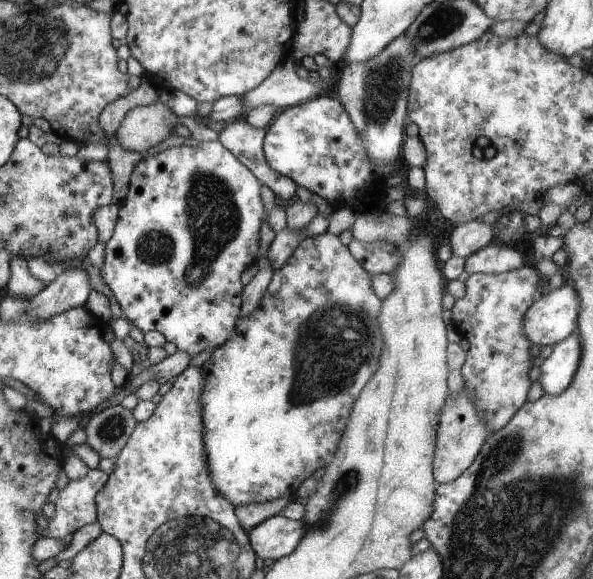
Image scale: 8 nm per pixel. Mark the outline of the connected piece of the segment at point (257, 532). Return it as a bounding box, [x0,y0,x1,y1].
[247,514,304,561]

